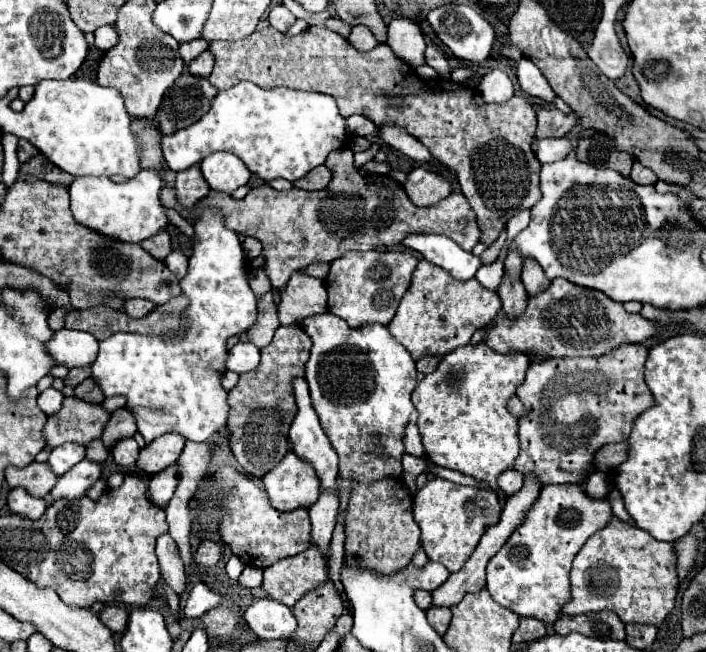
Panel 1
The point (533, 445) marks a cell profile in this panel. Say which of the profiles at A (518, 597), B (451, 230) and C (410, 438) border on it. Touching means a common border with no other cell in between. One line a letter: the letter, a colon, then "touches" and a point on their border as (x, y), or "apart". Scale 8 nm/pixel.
A: touches (562, 483)
B: apart
C: apart

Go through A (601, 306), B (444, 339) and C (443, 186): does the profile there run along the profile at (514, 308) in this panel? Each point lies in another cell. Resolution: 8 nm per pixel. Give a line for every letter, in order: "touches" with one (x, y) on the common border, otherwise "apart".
A: touches (519, 314)
B: touches (500, 299)
C: apart

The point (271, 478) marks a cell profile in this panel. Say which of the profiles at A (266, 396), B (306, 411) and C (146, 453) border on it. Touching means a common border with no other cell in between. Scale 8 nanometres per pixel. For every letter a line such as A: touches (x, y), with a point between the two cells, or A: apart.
A: touches (275, 464)
B: touches (308, 464)
C: apart

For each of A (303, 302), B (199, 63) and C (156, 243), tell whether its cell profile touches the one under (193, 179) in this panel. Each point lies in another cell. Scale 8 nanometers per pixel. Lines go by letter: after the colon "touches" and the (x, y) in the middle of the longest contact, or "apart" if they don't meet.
A: apart
B: apart
C: apart

